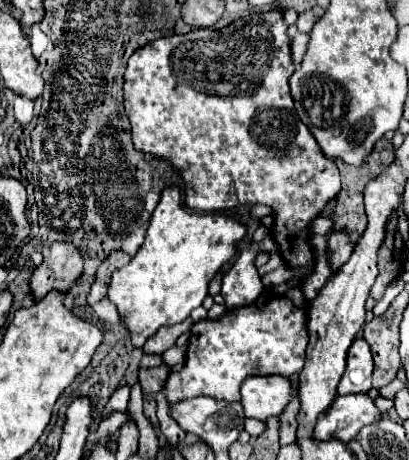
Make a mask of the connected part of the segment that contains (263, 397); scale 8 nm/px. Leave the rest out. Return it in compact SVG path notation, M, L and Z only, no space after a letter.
M283 375L249 377L241 385L241 397L245 415L265 421L279 415L291 401L291 381Z

